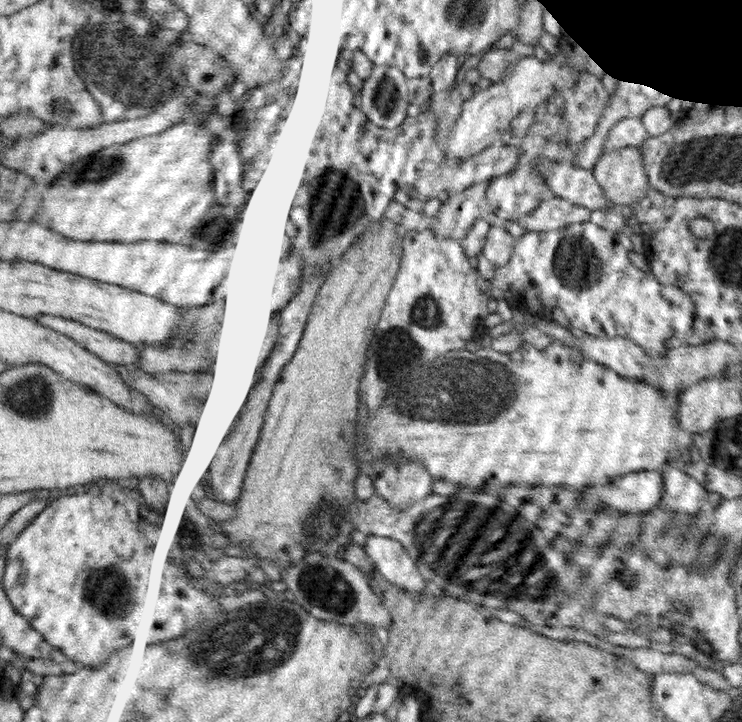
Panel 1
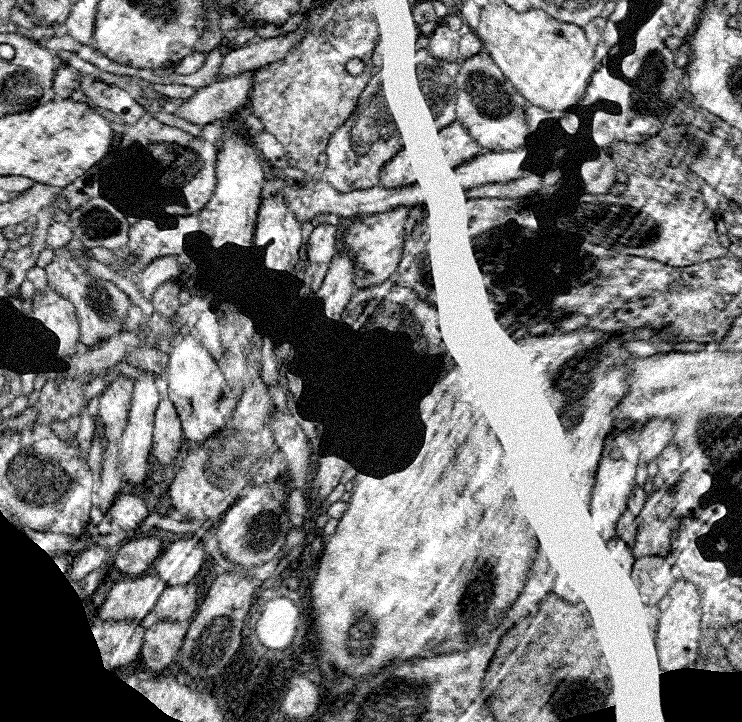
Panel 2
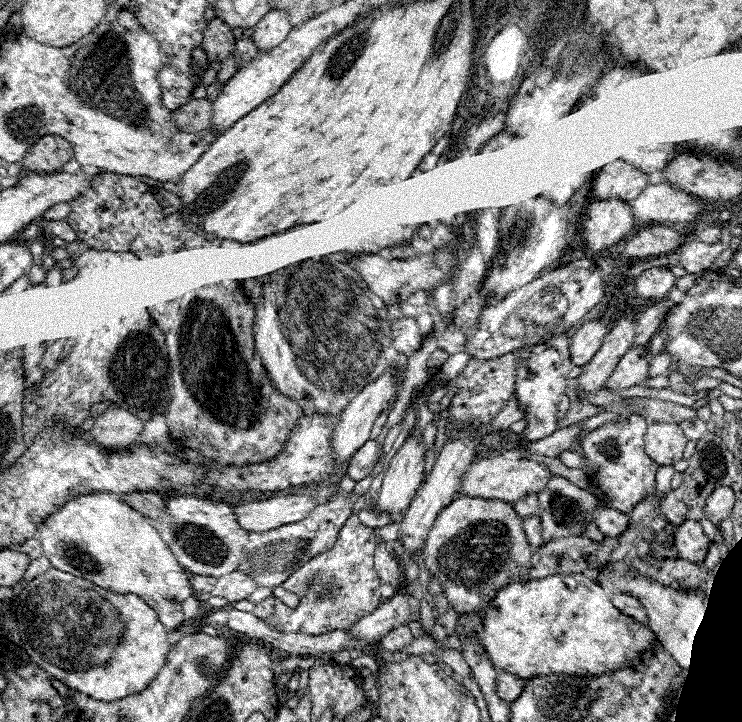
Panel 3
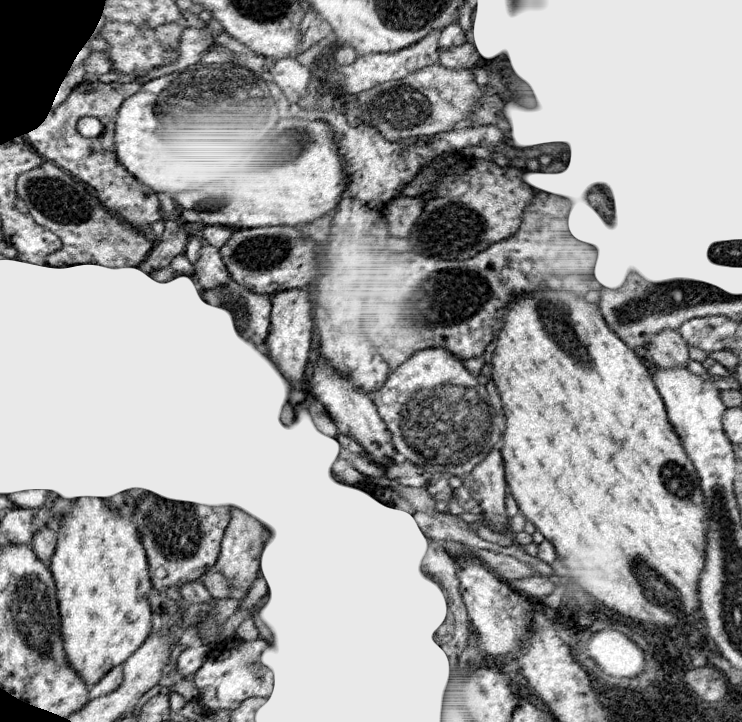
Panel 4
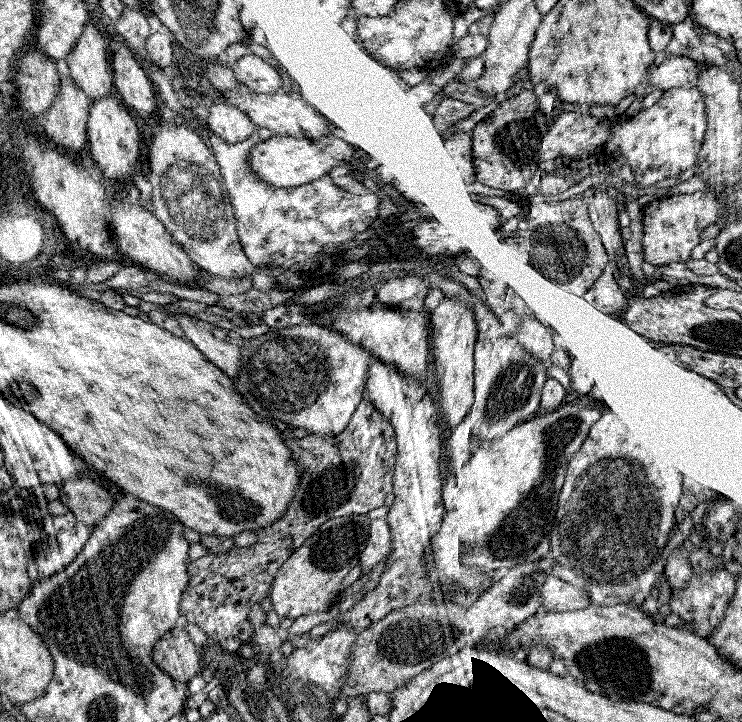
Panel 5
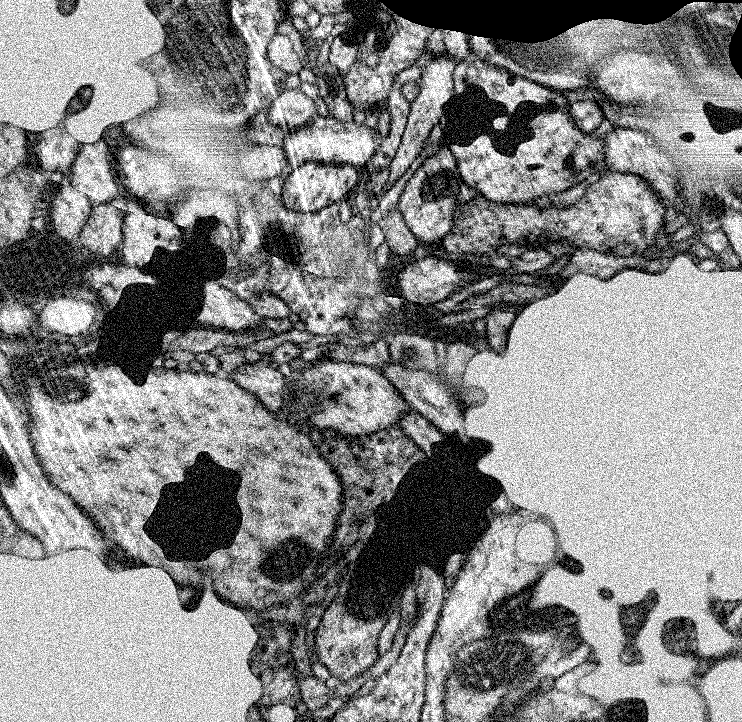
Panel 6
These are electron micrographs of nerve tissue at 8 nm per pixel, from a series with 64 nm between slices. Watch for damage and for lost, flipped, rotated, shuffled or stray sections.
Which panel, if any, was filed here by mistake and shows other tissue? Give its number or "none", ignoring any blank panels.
1

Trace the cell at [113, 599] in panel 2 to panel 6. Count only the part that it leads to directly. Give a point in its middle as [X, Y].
[91, 177]

